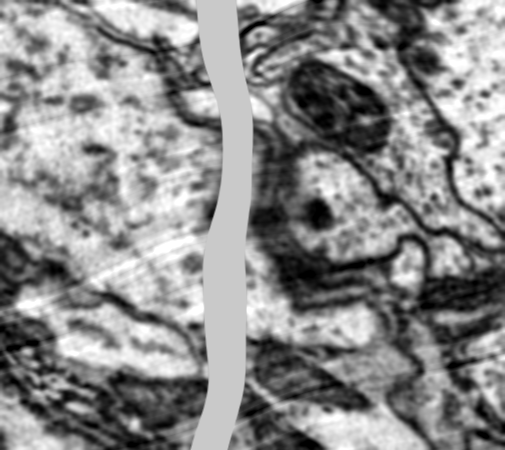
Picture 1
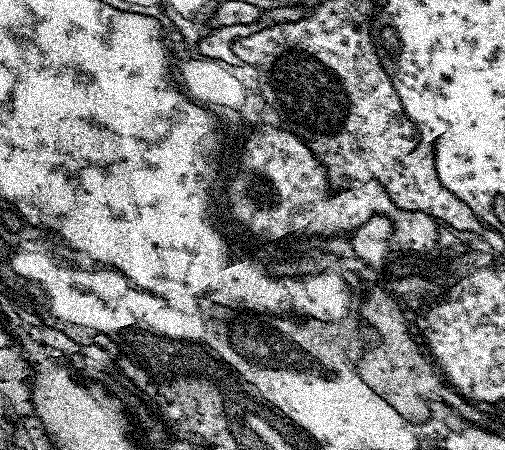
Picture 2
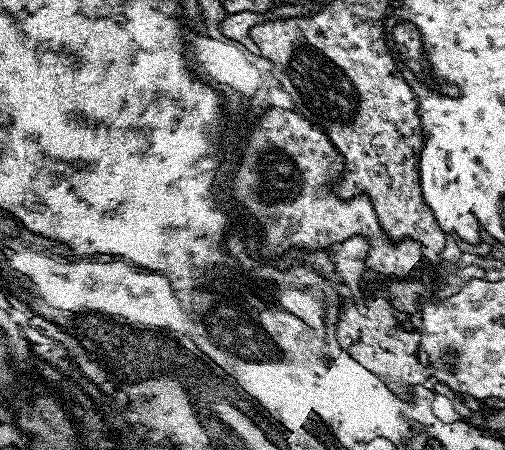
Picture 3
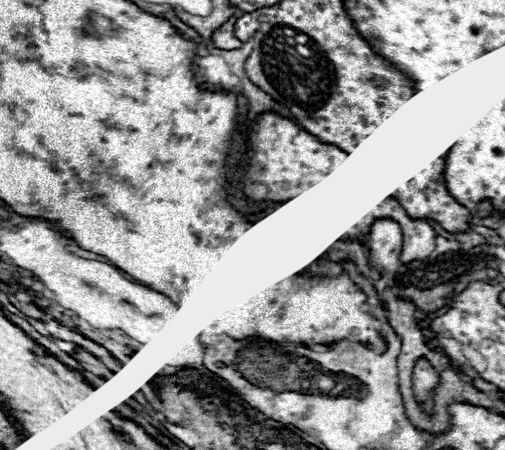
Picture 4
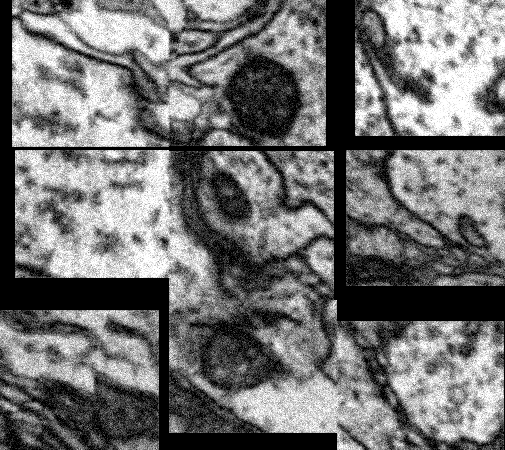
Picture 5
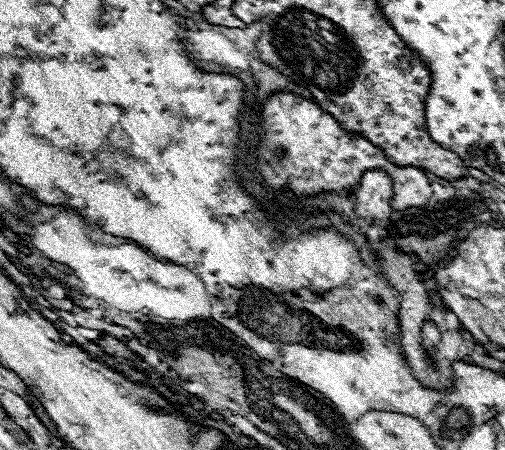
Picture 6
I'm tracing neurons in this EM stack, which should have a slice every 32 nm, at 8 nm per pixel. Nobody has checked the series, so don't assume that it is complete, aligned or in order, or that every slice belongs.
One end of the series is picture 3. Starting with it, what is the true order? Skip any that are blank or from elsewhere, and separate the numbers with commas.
3, 5, 2, 1, 6, 4

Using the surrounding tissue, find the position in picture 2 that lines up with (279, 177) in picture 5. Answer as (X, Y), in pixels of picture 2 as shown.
(322, 170)

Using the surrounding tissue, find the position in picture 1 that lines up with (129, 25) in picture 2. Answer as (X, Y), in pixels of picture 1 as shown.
(125, 55)

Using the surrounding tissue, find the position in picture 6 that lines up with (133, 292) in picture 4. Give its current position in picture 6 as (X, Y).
(156, 269)

